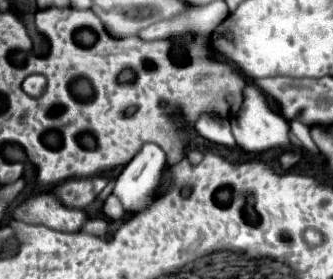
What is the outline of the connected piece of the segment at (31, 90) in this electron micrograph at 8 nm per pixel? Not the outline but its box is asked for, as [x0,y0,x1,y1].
[22,74,47,96]

